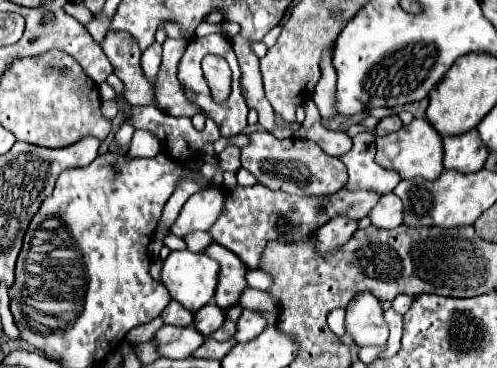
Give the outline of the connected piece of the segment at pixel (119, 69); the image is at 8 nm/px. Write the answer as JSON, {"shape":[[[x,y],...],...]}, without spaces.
{"shape":[[[109,31],[101,47],[103,47],[105,55],[109,57],[117,77],[125,85],[125,91],[123,91],[125,101],[133,107],[153,105],[159,109],[159,103],[153,95],[153,89],[149,87],[149,83],[143,77],[143,71],[139,67],[141,51],[135,45],[135,41],[131,41],[131,37],[127,37],[127,33]]]}

